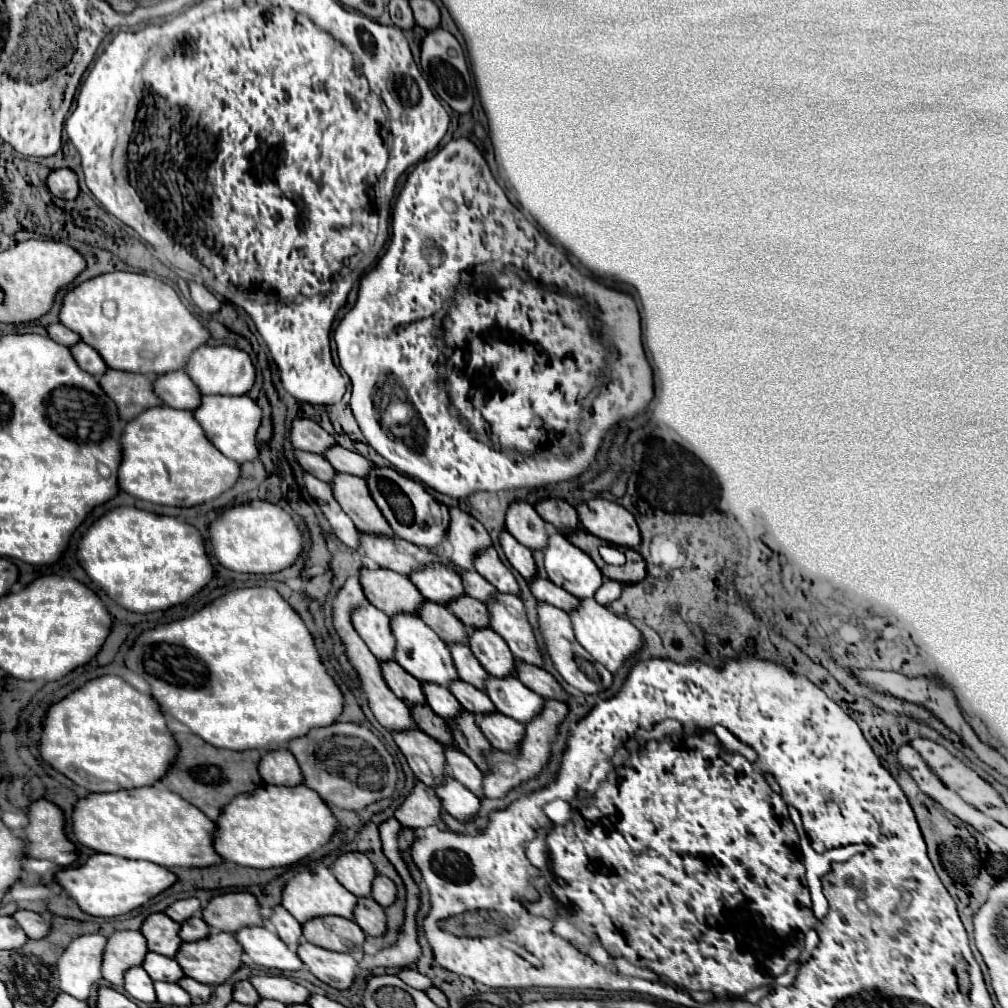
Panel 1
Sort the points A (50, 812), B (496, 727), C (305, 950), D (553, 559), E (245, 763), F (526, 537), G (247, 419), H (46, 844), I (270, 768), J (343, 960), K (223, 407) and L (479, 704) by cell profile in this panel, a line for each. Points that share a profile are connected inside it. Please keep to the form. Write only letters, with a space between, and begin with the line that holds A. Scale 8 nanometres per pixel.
A H
B
C J
D
E
F
G K
I
L

